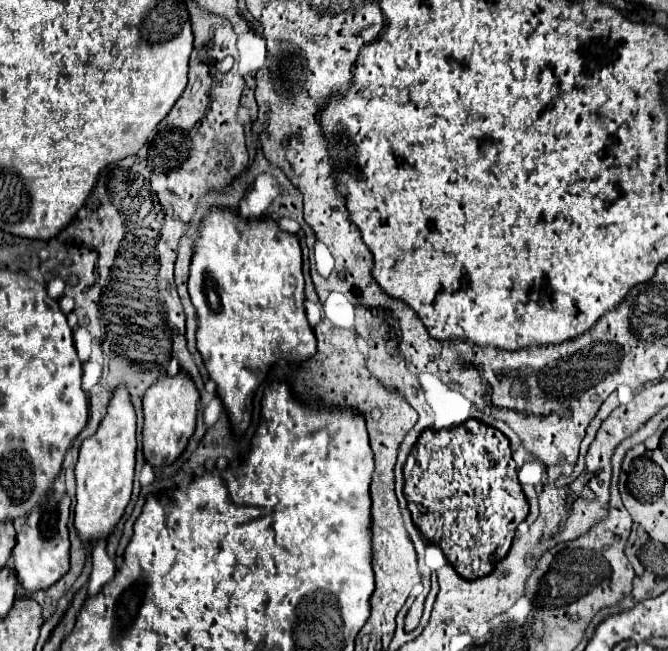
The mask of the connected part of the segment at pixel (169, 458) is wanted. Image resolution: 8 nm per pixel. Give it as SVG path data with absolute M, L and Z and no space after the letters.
M179 370L175 376L163 374L159 380L145 392L143 396L143 454L145 460L153 466L171 464L187 446L187 440L195 432L197 422L197 404L199 404L199 390L193 378Z

